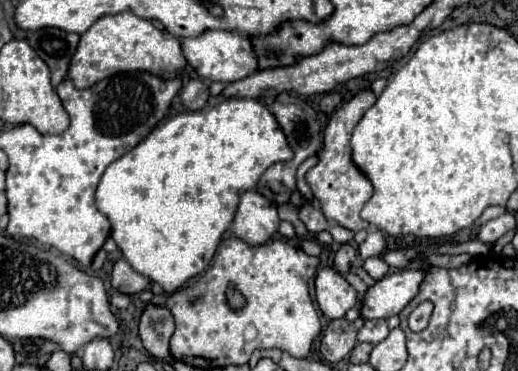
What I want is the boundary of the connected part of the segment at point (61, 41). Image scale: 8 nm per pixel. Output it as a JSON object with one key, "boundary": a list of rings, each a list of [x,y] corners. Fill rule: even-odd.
{"boundary":[[[42,28],[42,30],[30,32],[28,44],[48,64],[52,72],[52,86],[58,86],[66,78],[70,60],[78,48],[78,40],[80,40],[80,34],[62,32],[60,28]]]}

